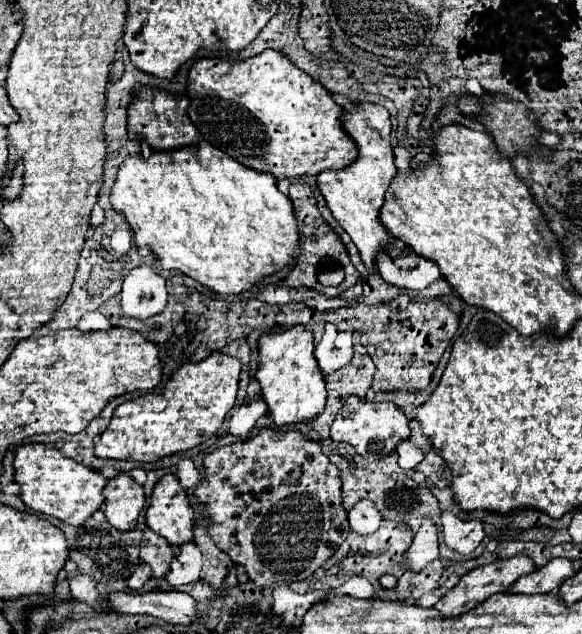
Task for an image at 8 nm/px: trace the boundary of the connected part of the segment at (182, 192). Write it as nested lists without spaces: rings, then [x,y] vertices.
[[[201,139],[197,145],[187,145],[187,147],[181,147],[181,149],[173,149],[173,151],[153,151],[149,159],[141,157],[141,155],[131,155],[123,161],[123,165],[119,167],[119,173],[117,173],[117,181],[113,185],[113,191],[111,191],[111,207],[119,213],[125,215],[127,223],[131,225],[131,229],[135,231],[135,243],[137,247],[143,247],[147,245],[159,259],[161,259],[161,267],[163,269],[177,269],[181,271],[183,275],[199,281],[201,285],[209,287],[211,291],[215,293],[221,293],[221,295],[231,295],[231,293],[241,293],[241,291],[247,291],[251,289],[259,279],[283,269],[291,259],[293,259],[293,251],[297,249],[299,245],[299,233],[297,233],[297,221],[295,221],[295,215],[293,215],[293,205],[289,201],[289,197],[285,197],[279,189],[277,189],[277,181],[271,177],[271,175],[265,175],[265,173],[255,173],[253,169],[247,169],[245,165],[241,165],[239,161],[235,161],[233,157],[229,157],[227,153],[219,151],[217,147],[213,147],[209,141]]]

